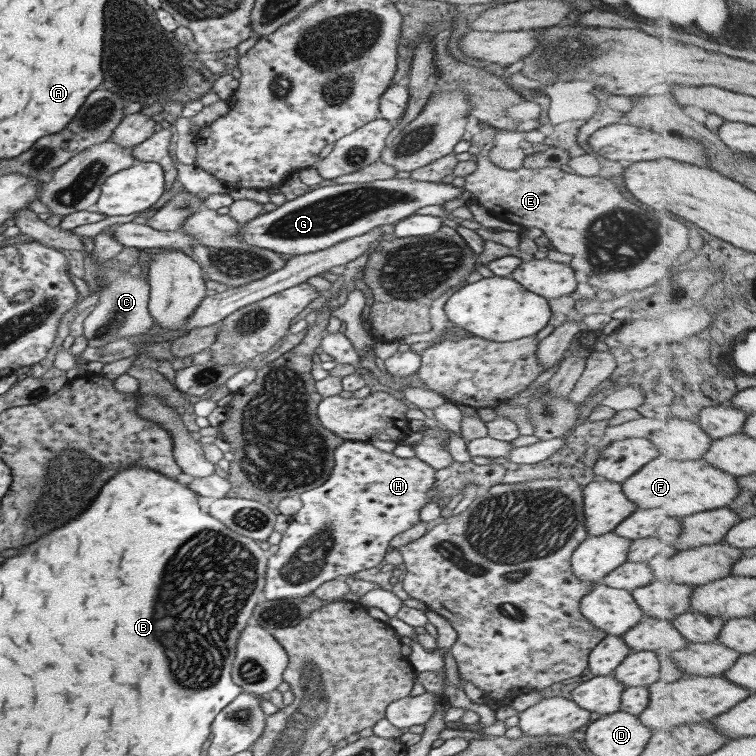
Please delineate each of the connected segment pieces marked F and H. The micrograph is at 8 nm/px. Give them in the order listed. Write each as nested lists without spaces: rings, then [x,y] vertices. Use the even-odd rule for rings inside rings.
[[[704,457],[697,460],[657,460],[655,458],[620,485],[623,495],[635,505],[637,510],[648,510],[655,514],[653,508],[671,508],[671,516],[684,519],[685,516],[690,517],[697,512],[729,507],[741,492],[737,479],[738,477],[719,469]]]
[[[343,440],[335,448],[333,468],[327,480],[321,486],[299,494],[301,509],[289,516],[277,552],[269,554],[262,600],[303,598],[312,595],[323,582],[347,578],[376,567],[382,561],[390,539],[420,522],[419,509],[431,500],[426,492],[437,483],[434,474],[431,466],[415,457],[397,458],[375,448],[371,442]]]

